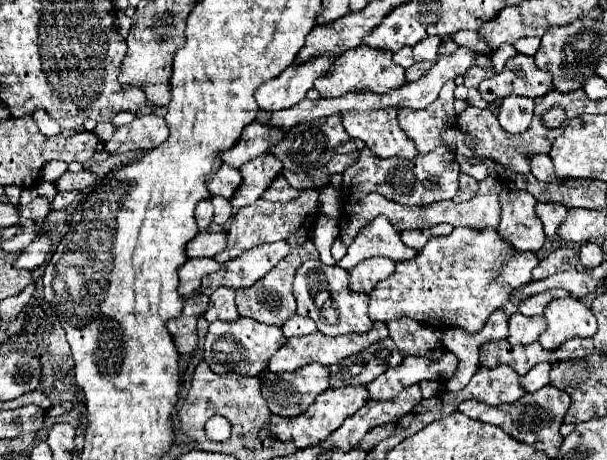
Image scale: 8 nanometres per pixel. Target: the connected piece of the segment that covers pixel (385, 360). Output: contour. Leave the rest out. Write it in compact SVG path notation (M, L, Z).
M386 338L386 340L382 340L382 342L372 344L368 350L356 354L356 356L344 358L344 360L340 360L340 364L330 366L330 386L332 386L332 388L340 388L340 386L366 386L366 384L370 384L376 376L380 376L382 372L386 372L390 366L402 364L402 360L404 360L404 354L392 344L390 338Z

